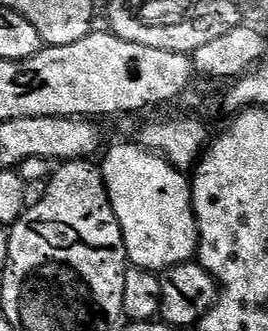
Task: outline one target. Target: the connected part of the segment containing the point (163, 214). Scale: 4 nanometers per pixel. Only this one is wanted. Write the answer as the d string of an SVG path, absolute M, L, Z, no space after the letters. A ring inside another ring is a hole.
M120 143L112 148L109 146L103 152L104 160L98 163L98 170L114 209L114 217L118 217L118 225L122 229L129 264L141 267L144 271L163 273L170 267L177 267L179 263L189 262L197 254L200 245L200 234L192 212L190 179L181 168L168 162L163 155L132 143Z

